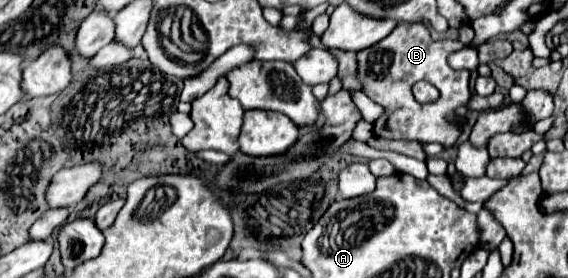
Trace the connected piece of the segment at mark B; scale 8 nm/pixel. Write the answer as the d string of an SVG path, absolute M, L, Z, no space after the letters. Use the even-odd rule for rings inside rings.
M415 23L411 27L399 25L383 41L359 51L357 77L363 87L361 91L371 101L383 107L383 115L373 123L373 135L383 139L415 139L421 143L443 143L445 149L455 145L467 121L463 115L457 115L457 109L467 107L471 99L471 73L451 69L447 57L463 47L465 45L461 41L433 41L429 29L423 23ZM417 81L429 81L431 85L435 85L441 93L439 99L429 105L417 103L411 93L411 87ZM451 117L455 117L455 123L461 125L455 127L455 123L451 123Z

